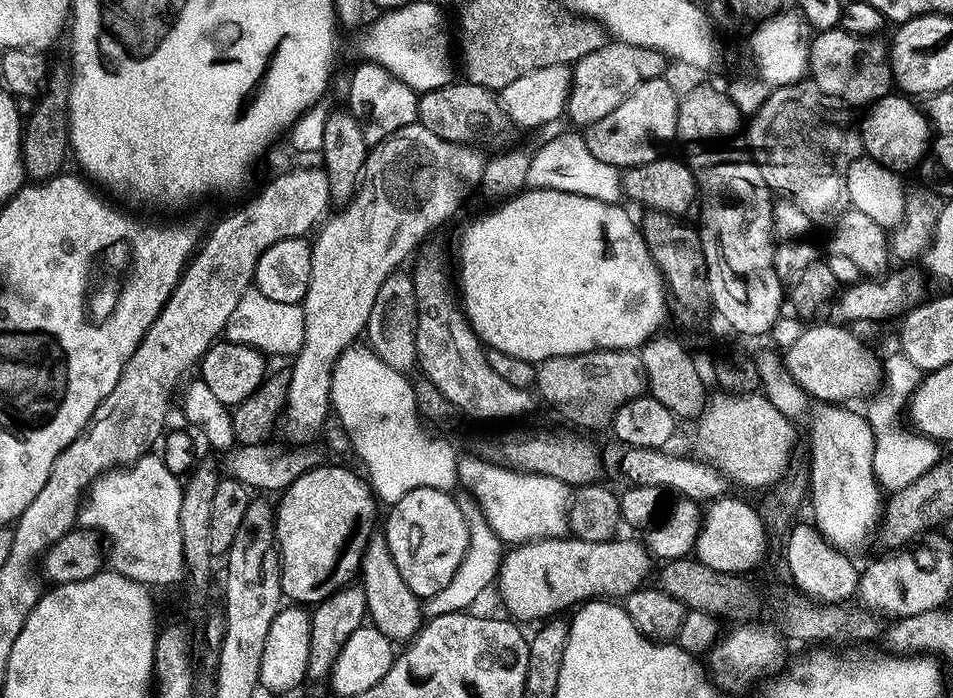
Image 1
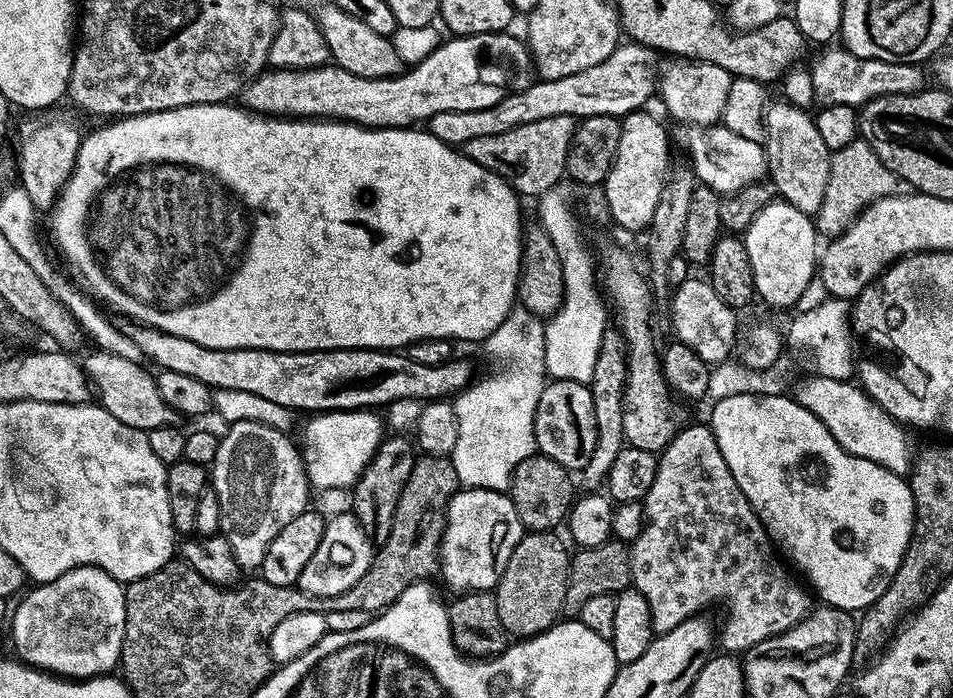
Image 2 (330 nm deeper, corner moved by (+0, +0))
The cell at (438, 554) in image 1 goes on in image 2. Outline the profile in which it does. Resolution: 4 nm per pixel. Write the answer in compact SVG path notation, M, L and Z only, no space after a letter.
M461 487L457 490L452 500L448 504L448 517L444 523L444 537L440 543L440 563L438 565L439 575L444 575L444 580L452 588L457 588L457 593L463 594L466 592L487 592L495 589L496 584L500 580L502 570L506 570L506 562L510 562L510 554L514 554L514 546L518 546L518 542L526 535L524 523L518 518L518 510L514 510L514 502L511 496L503 491L494 488L466 488Z

